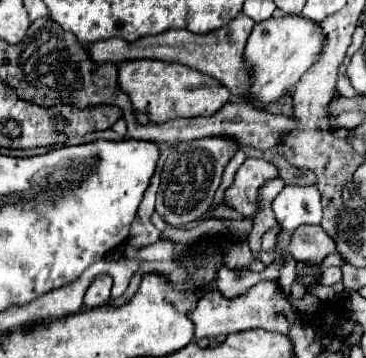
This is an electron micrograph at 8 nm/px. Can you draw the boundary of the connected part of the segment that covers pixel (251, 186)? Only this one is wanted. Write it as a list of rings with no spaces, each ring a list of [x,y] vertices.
[[[248,158],[238,168],[232,186],[224,192],[222,204],[242,216],[252,216],[256,212],[254,202],[256,202],[258,188],[274,176],[278,176],[278,170],[274,164],[270,164],[262,158]]]

